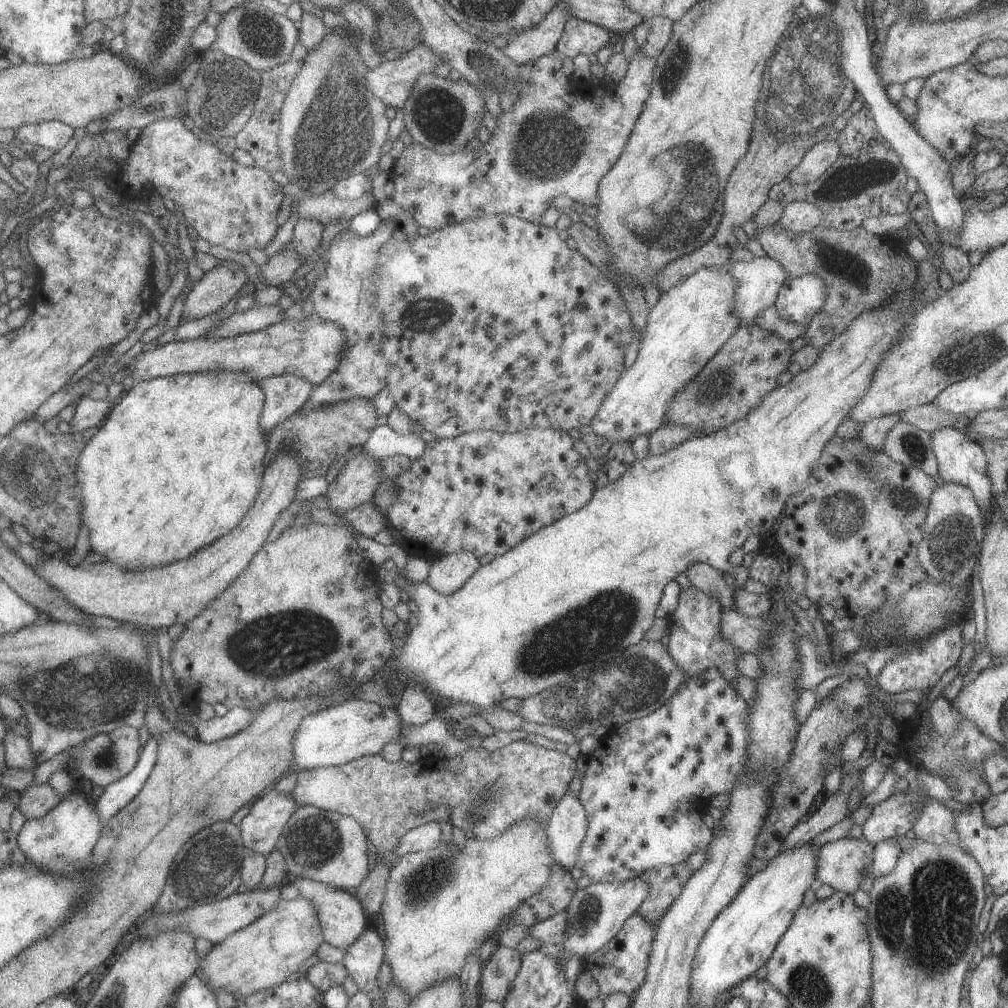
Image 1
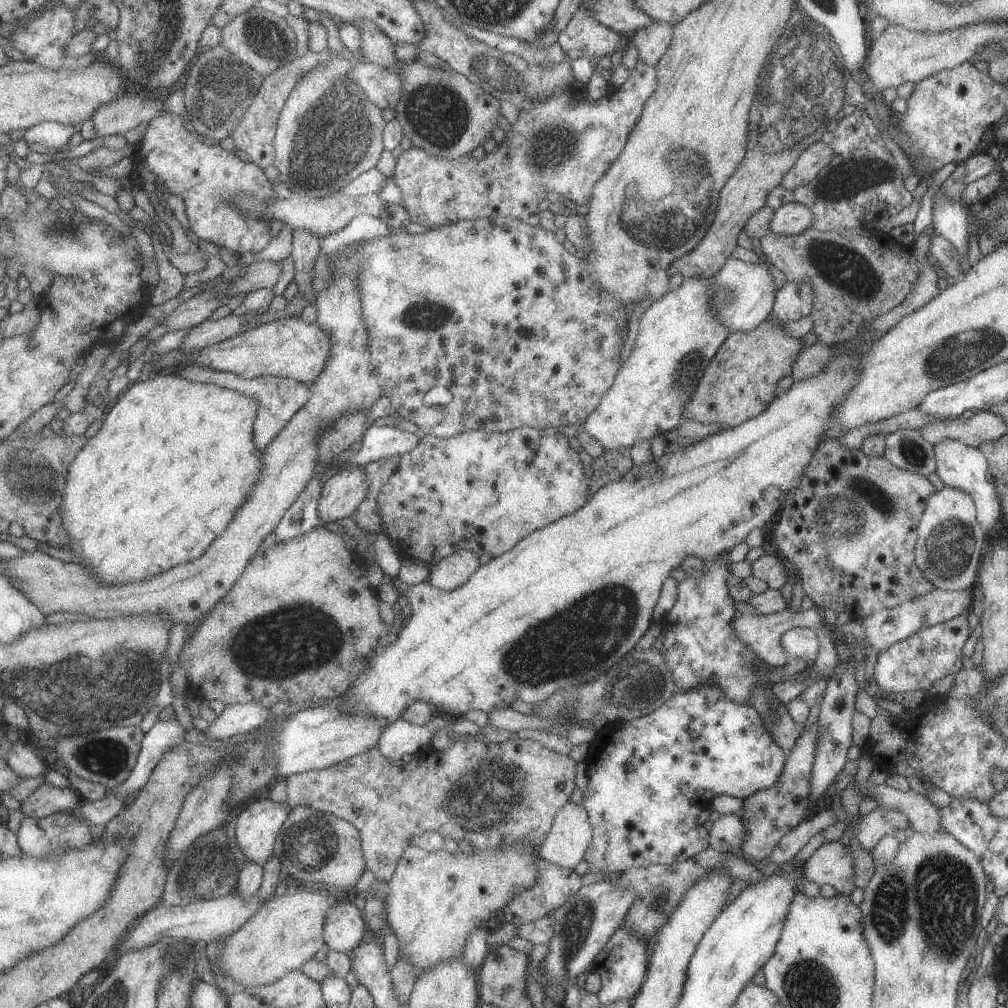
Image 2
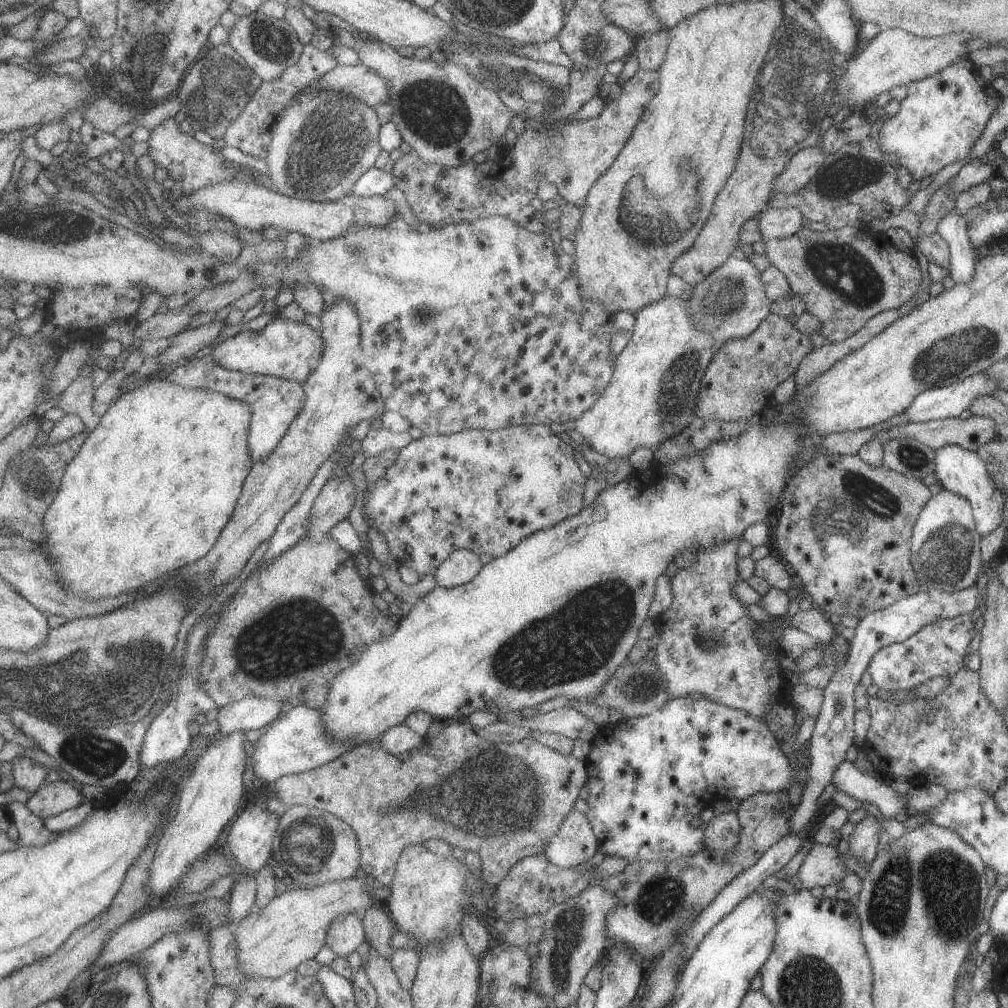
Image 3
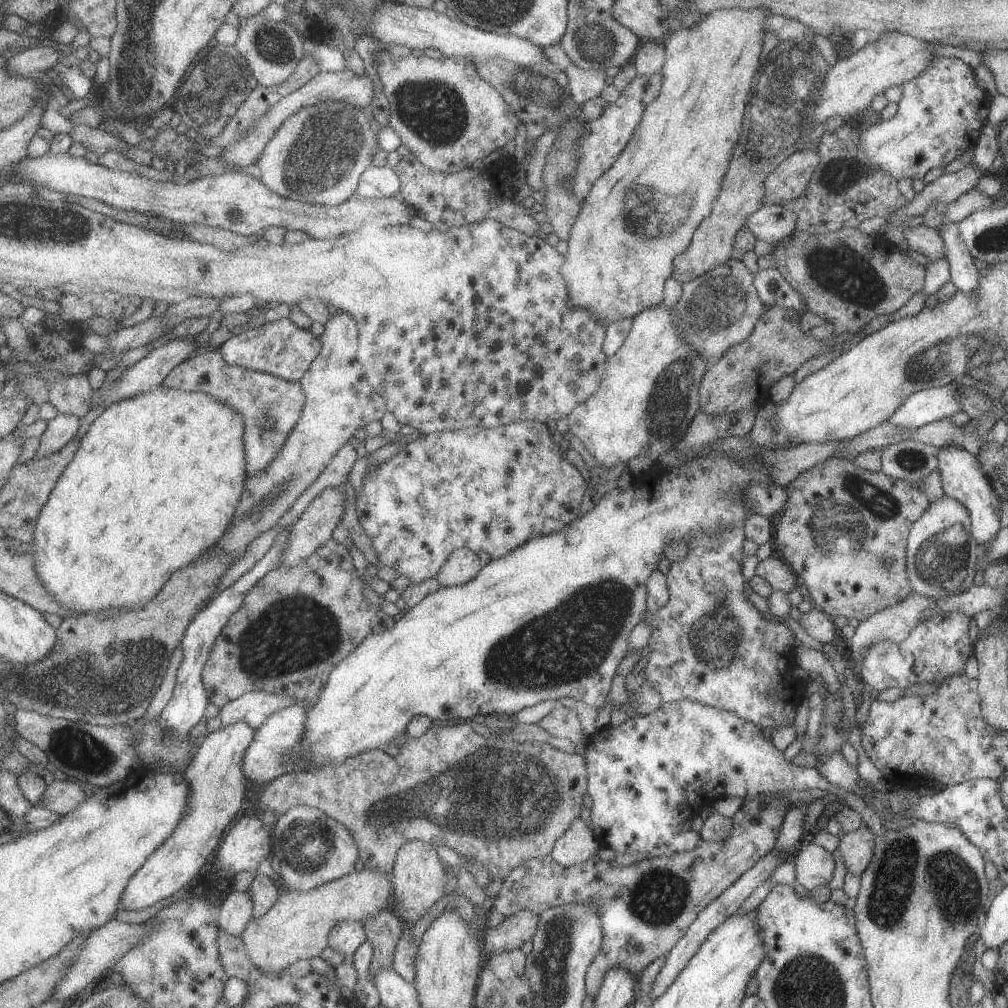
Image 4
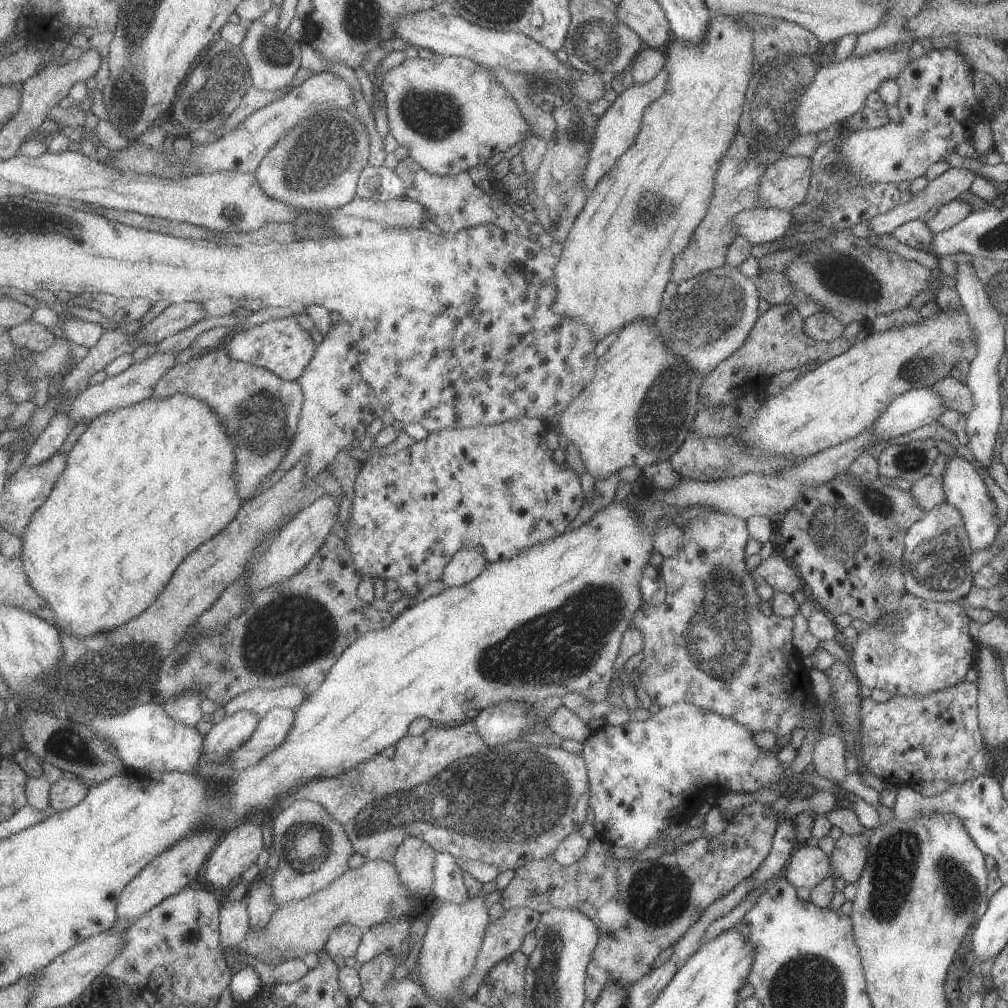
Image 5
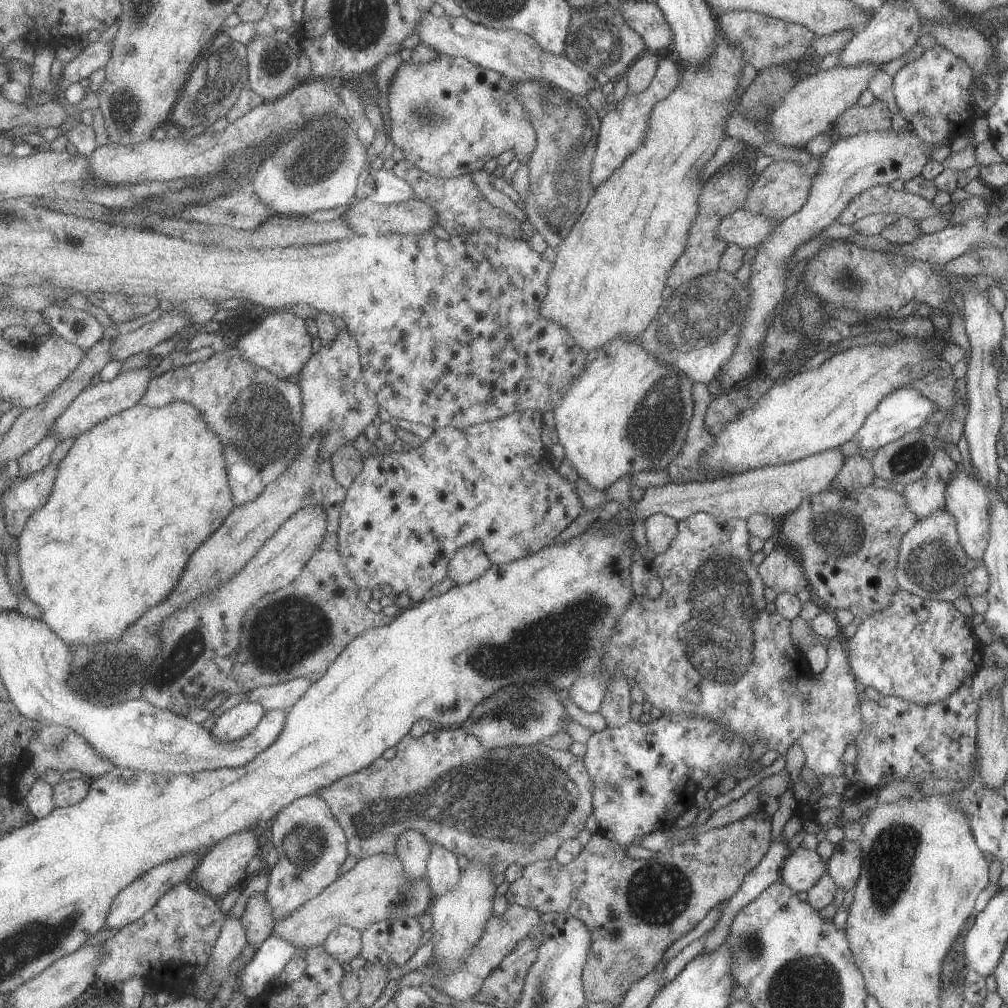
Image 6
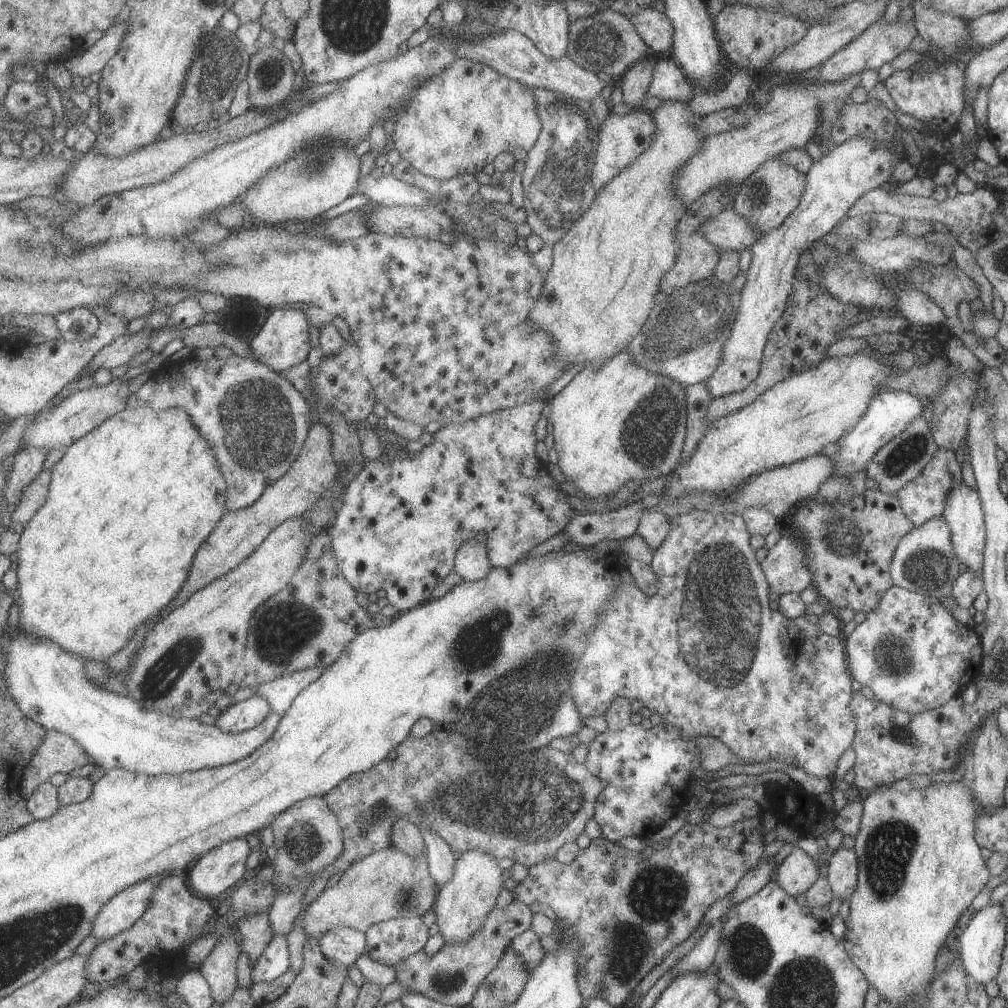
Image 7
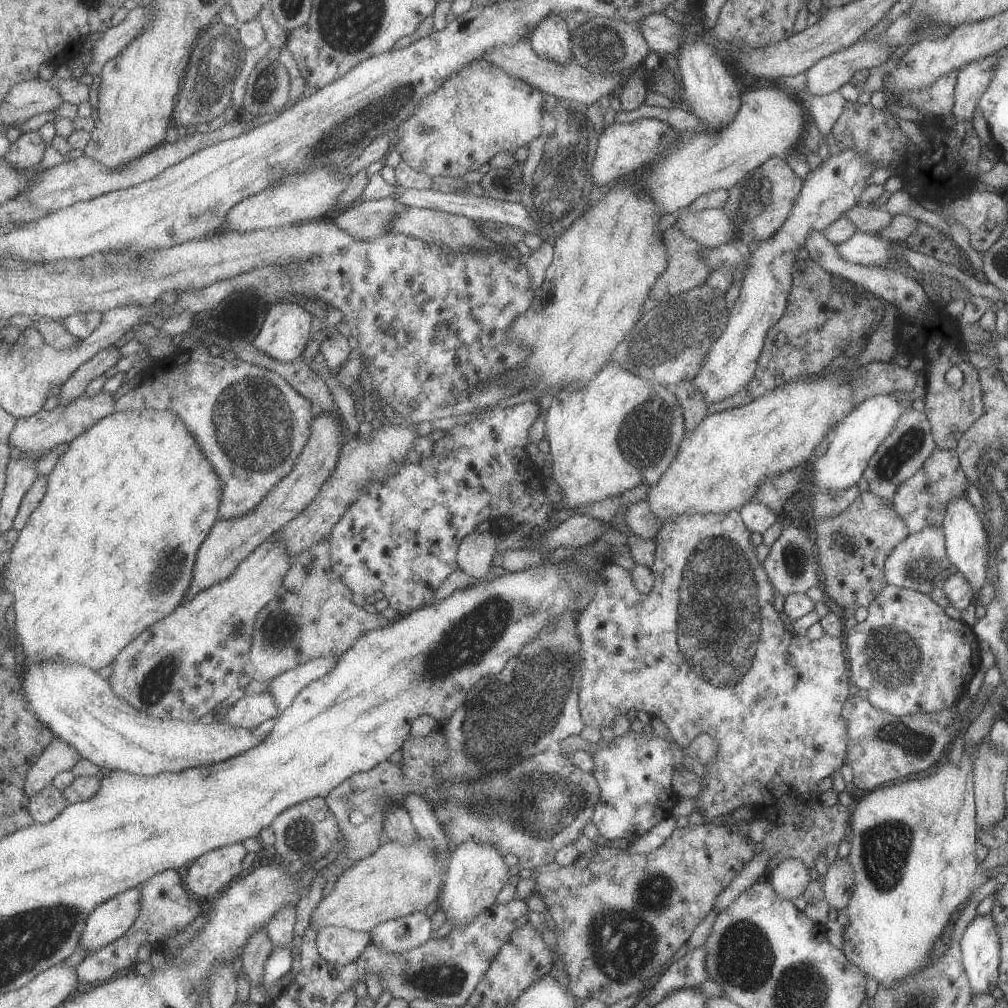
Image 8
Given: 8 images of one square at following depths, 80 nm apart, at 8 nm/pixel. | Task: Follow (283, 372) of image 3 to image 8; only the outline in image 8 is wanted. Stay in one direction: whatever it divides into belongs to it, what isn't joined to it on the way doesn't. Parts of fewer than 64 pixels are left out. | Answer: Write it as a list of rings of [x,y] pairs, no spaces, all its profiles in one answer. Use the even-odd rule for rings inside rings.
[[[279,301],[271,305],[262,326],[252,341],[252,345],[269,358],[281,363],[290,363],[301,358],[305,342],[310,338],[312,316],[296,302]]]

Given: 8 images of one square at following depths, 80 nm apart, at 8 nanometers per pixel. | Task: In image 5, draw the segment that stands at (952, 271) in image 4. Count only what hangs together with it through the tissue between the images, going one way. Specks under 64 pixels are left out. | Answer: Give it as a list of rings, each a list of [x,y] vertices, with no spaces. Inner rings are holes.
[[[957,252],[953,256],[955,266],[957,266],[955,268],[957,274],[954,276],[954,286],[958,292],[960,306],[965,310],[965,316],[967,316],[969,326],[971,326],[972,341],[975,344],[976,352],[973,360],[965,364],[963,369],[962,381],[969,388],[971,400],[973,400],[973,408],[966,415],[965,420],[965,433],[969,438],[966,447],[974,456],[975,461],[980,462],[981,466],[987,469],[996,460],[993,456],[993,447],[1001,417],[1000,380],[997,365],[1001,360],[1001,356],[1005,354],[1005,344],[1003,343],[1004,323],[1001,322],[995,306],[991,304],[985,286],[981,285],[975,275],[975,270],[971,265],[972,256],[967,253],[963,254],[963,252]]]

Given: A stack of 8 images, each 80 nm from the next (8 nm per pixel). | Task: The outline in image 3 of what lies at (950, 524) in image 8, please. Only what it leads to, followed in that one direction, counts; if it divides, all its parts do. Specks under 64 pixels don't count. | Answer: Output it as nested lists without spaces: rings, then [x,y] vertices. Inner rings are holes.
[[[945,445],[934,449],[934,463],[934,473],[940,488],[953,491],[971,505],[975,530],[982,537],[996,530],[1001,522],[1004,499],[995,488],[993,479],[986,471],[985,463],[976,451],[970,451],[957,445]]]

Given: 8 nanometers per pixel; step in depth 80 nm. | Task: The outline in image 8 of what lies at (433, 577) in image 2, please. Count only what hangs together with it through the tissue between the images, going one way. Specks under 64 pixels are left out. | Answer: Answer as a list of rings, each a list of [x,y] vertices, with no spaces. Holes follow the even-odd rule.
[[[496,526],[484,533],[473,531],[458,544],[456,565],[474,579],[483,579],[492,565],[496,550]]]

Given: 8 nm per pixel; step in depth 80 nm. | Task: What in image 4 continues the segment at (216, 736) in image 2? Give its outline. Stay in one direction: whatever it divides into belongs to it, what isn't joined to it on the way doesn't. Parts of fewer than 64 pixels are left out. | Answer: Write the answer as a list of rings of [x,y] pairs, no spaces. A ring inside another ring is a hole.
[[[249,691],[227,701],[219,708],[218,717],[223,727],[243,721],[255,730],[268,716],[293,704],[297,704],[296,700],[285,695]]]

